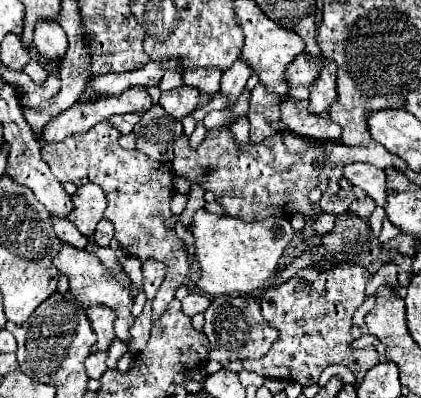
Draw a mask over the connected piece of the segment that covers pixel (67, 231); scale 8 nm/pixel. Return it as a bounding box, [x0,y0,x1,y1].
[51,214,89,249]

